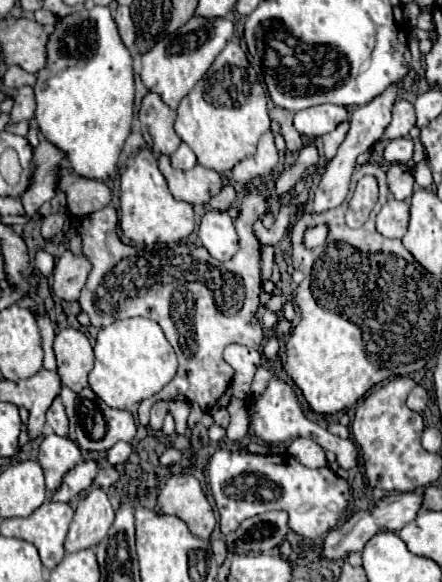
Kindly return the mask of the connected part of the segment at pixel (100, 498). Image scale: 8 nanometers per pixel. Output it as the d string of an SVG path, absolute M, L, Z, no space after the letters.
M93 487L77 505L75 517L69 527L65 541L65 551L79 551L81 547L97 547L97 543L107 535L115 519L113 505L103 489Z

